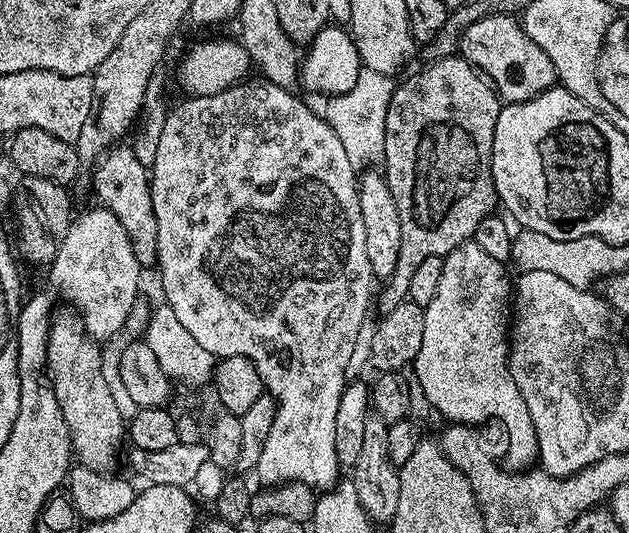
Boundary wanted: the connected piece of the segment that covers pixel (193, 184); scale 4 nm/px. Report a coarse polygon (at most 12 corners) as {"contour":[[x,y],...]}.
{"contour":[[297,92],[169,110],[165,304],[278,402],[263,486],[340,480],[376,284]]}

